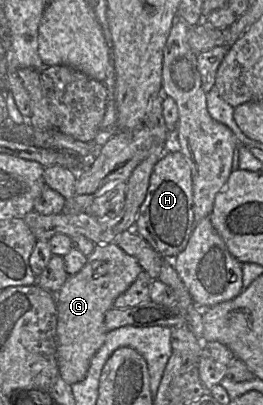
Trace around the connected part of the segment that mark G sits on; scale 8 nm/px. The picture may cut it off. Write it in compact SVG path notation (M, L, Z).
M115 242L96 245L87 262L74 275L69 275L56 294L57 364L59 376L69 385L84 379L90 361L105 341L105 313L114 300L134 282L142 267Z

